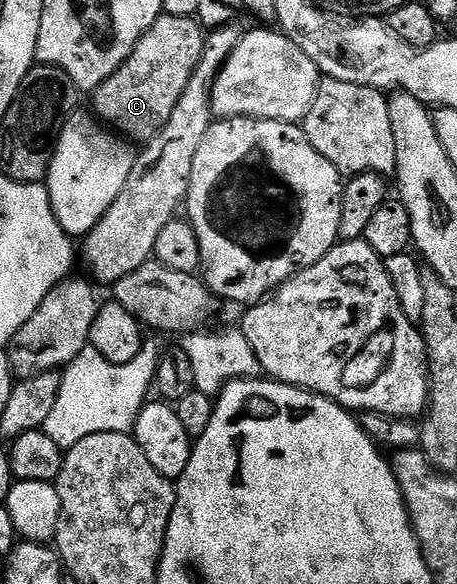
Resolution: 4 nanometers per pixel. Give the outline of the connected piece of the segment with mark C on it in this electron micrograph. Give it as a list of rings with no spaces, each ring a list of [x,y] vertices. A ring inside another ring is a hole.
[[[189,16],[159,17],[153,26],[133,46],[133,54],[93,93],[94,115],[111,132],[131,142],[150,142],[169,122],[181,93],[189,86],[197,62],[201,62],[201,50],[205,39],[204,29],[198,19]]]

